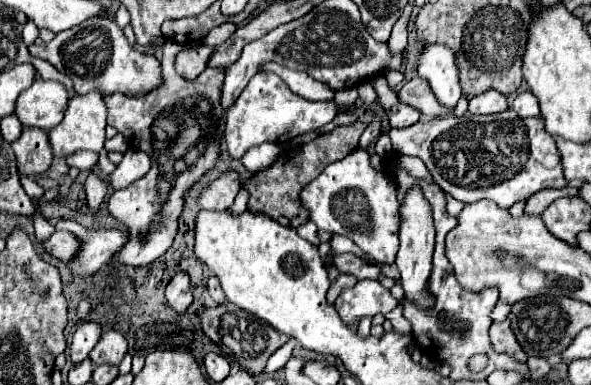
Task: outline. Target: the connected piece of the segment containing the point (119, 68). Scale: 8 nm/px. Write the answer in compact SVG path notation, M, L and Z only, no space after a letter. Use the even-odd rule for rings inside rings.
M90 18L90 22L82 22L80 26L74 26L70 30L56 34L56 38L48 44L32 44L30 54L50 62L58 72L68 74L72 78L74 90L78 94L86 94L86 92L96 90L96 88L104 88L104 92L108 92L108 94L122 92L124 96L144 96L144 94L162 86L162 70L160 70L158 60L154 56L144 54L144 52L136 52L128 44L128 40L122 34L122 30L118 28L118 24L110 18Z

